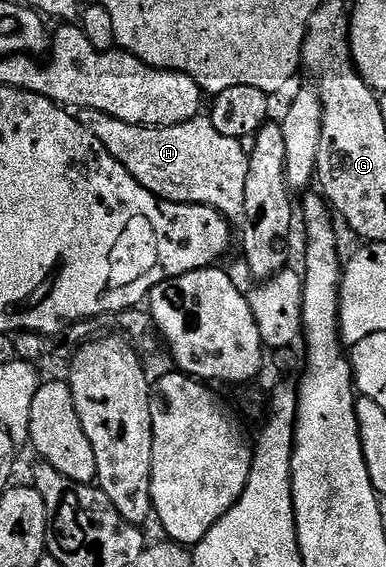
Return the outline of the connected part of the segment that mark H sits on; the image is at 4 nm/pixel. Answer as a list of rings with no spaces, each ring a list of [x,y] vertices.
[[[78,110],[76,117],[141,186],[151,190],[163,202],[187,202],[193,206],[207,206],[218,210],[228,220],[245,219],[244,184],[248,184],[250,163],[247,147],[237,138],[220,136],[220,132],[212,128],[209,117],[189,118],[187,122],[175,126],[137,126],[124,120],[116,120],[116,116],[108,116],[99,110]]]

